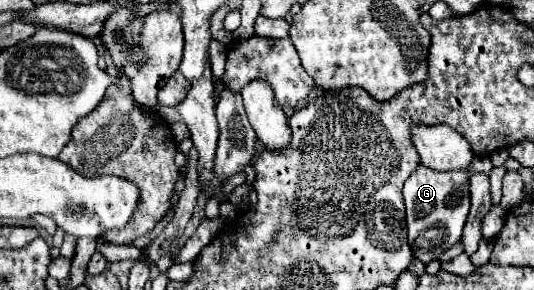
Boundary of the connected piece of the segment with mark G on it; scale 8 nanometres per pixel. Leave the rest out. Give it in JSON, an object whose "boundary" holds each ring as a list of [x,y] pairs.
{"boundary":[[[476,156],[466,170],[436,172],[420,164],[416,172],[408,176],[408,180],[404,182],[402,194],[404,194],[404,204],[406,204],[408,242],[414,252],[414,258],[428,264],[460,240],[468,210],[470,210],[470,192],[468,192],[470,176],[476,172],[490,174],[492,168],[494,166],[488,156]]]}

